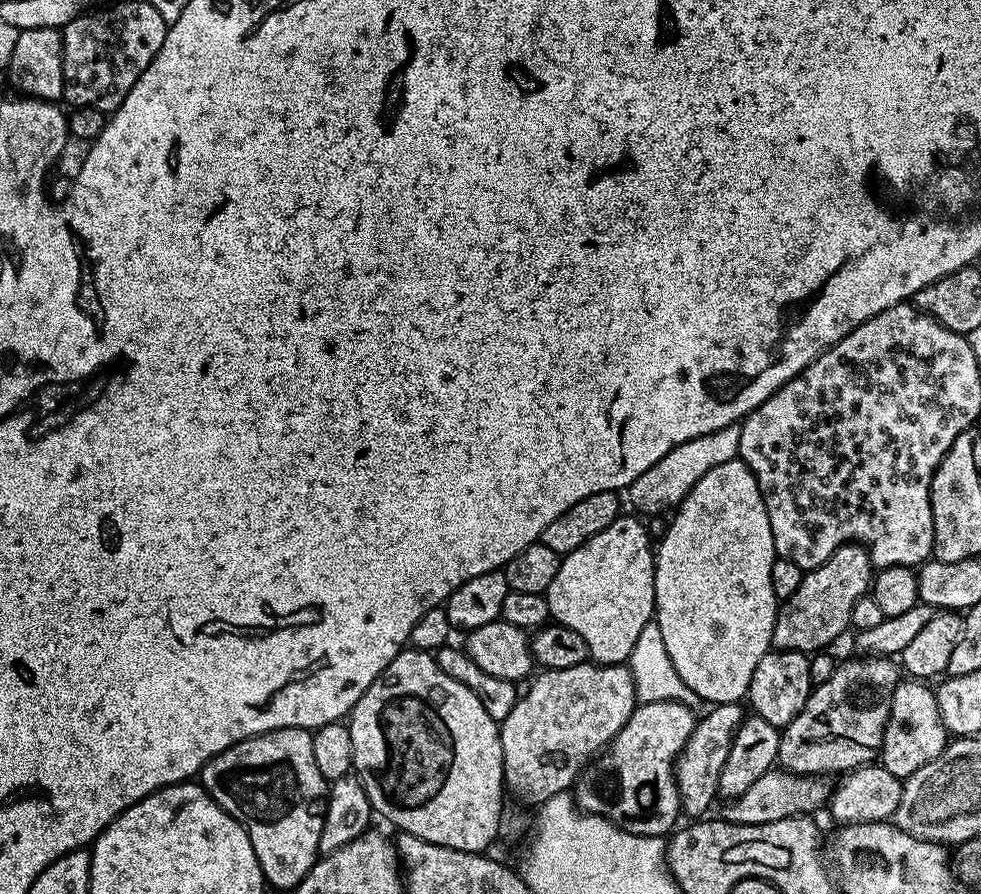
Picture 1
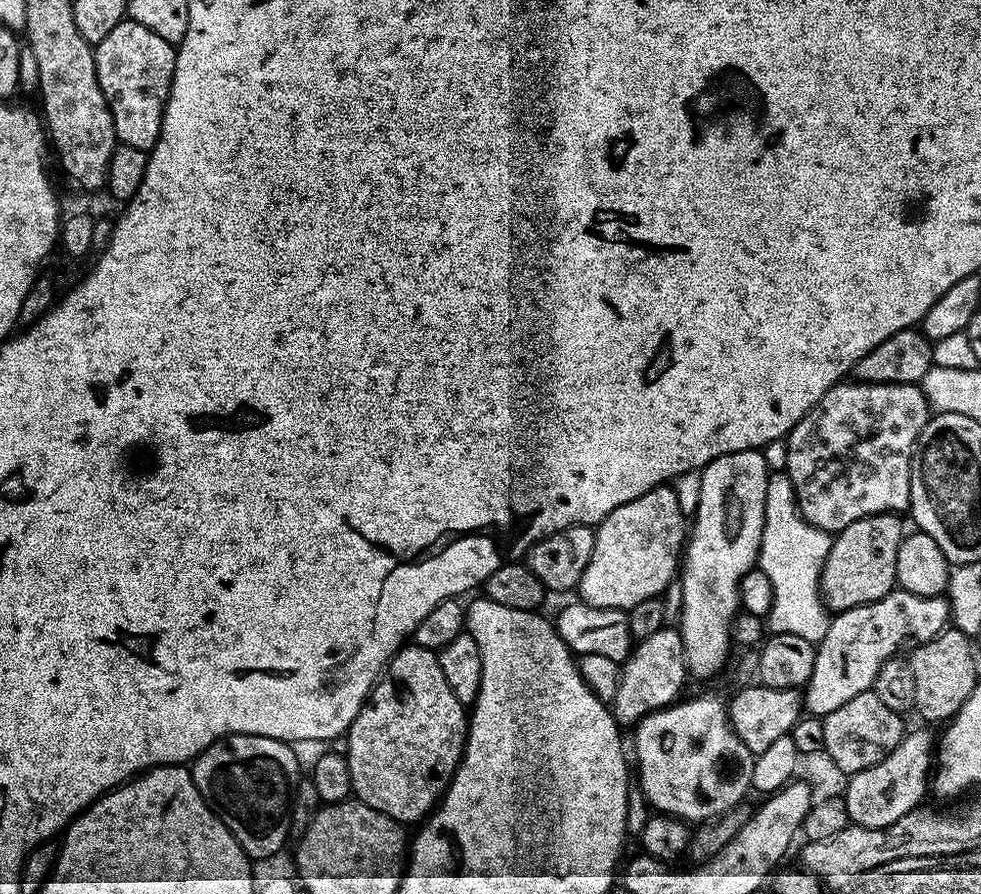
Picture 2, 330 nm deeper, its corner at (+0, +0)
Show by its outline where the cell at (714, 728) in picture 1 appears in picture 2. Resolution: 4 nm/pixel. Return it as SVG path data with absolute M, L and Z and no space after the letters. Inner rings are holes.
M894 590L878 598L878 602L835 613L825 636L816 644L814 674L810 674L802 692L803 711L823 718L834 714L838 706L846 706L850 698L873 691L878 670L901 651L903 644L930 642L949 624L949 602L944 596L919 596L903 590Z

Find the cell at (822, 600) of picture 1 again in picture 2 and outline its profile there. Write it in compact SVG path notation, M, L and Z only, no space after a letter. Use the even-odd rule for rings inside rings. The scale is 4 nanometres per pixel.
M879 512L858 518L858 522L850 522L850 526L835 533L820 578L820 595L826 609L845 612L859 604L878 602L878 598L894 591L898 546L906 535L906 527L900 520L903 519L899 515Z

